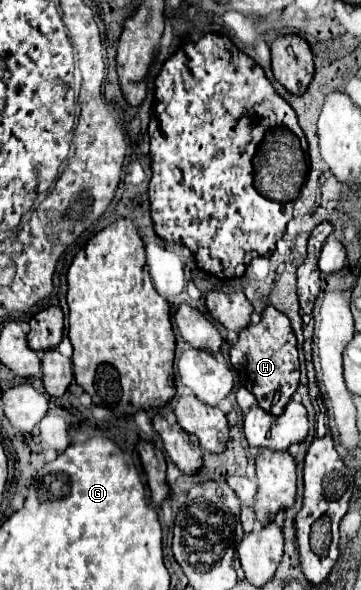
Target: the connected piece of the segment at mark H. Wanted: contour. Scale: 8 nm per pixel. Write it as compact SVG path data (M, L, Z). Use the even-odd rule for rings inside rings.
M265 308L257 326L249 324L239 332L237 344L231 348L231 364L237 370L241 384L257 398L259 406L265 412L279 416L299 386L297 340L287 316L275 308Z

